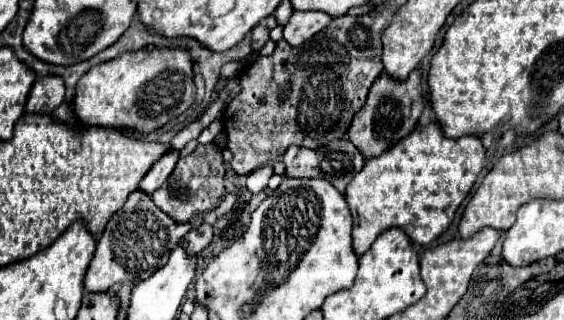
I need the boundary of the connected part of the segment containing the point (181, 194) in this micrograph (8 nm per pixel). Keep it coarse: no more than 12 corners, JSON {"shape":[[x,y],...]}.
{"shape":[[214,144],[180,158],[152,194],[178,224],[214,210],[224,160]]}

